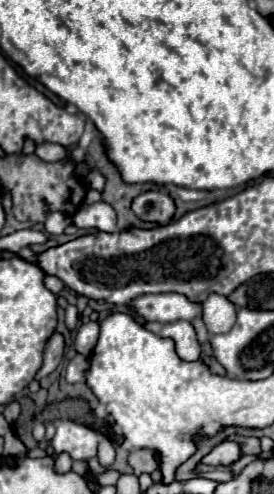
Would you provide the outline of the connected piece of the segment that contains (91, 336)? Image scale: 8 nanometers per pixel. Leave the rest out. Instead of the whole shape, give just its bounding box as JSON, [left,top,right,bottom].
[74,321,100,357]

